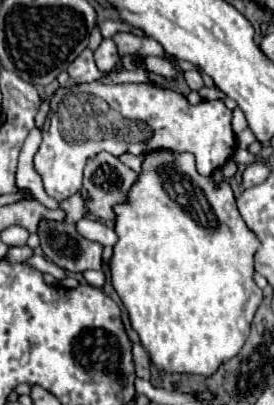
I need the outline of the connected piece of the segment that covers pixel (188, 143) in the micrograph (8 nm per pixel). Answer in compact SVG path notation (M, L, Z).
M89 82L79 84L79 96L69 96L67 92L57 92L51 100L51 126L45 136L39 152L35 154L35 170L43 180L45 192L63 202L71 194L81 190L83 168L89 158L107 150L113 156L121 156L125 152L133 156L145 156L145 152L159 152L161 148L169 152L189 152L195 156L195 168L203 176L211 176L217 168L221 168L237 148L237 138L231 130L231 110L223 102L203 100L197 106L191 106L185 96L159 88L157 84L103 84Z

